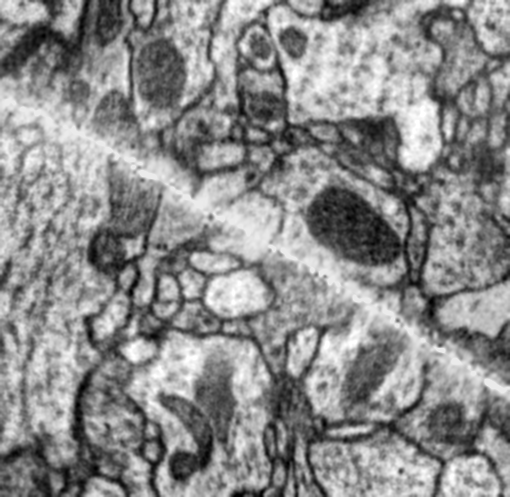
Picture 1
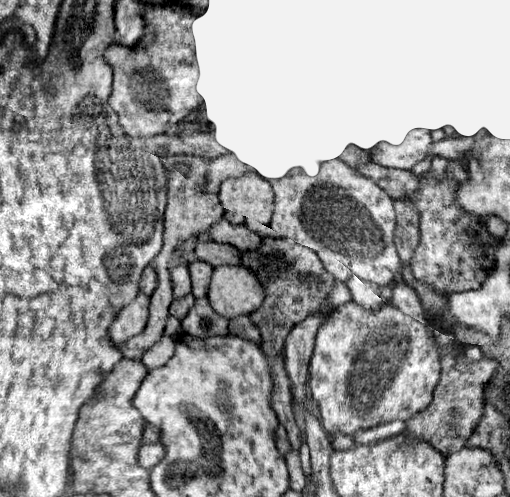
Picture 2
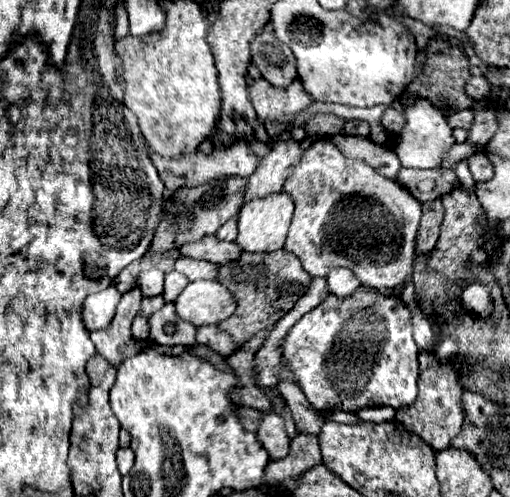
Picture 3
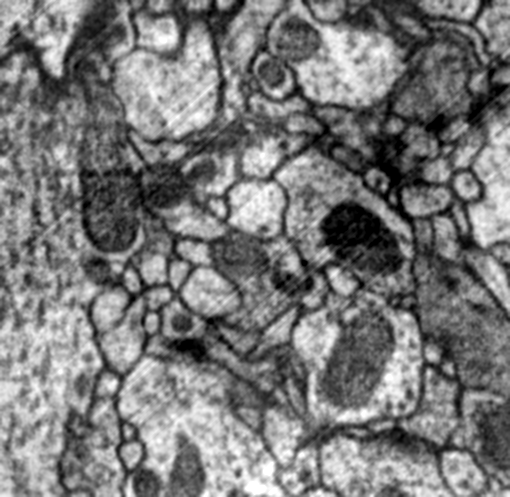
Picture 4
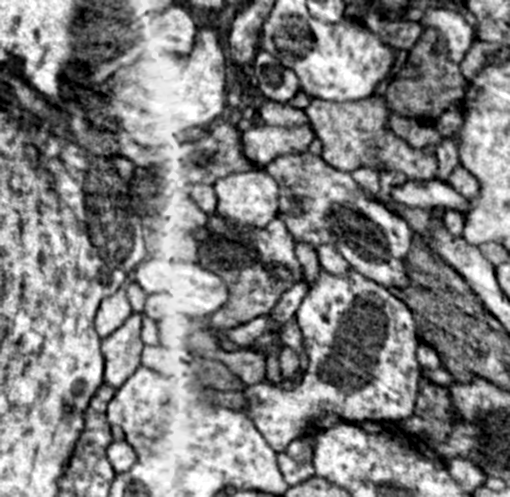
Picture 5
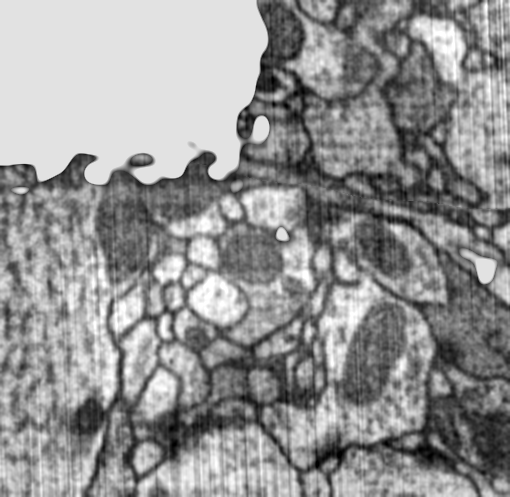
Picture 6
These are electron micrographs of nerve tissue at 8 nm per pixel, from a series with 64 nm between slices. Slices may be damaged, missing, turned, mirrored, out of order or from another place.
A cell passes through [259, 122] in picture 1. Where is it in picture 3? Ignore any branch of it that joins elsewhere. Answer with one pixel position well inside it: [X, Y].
[270, 102]

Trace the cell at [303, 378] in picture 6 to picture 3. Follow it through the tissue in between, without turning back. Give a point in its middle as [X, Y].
[311, 422]

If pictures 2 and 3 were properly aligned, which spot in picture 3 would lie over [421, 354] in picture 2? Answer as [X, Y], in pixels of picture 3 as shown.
[399, 340]

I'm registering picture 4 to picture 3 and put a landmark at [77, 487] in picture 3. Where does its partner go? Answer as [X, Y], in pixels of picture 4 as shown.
[73, 483]

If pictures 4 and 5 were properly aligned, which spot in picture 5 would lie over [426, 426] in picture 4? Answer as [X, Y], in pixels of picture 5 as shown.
[429, 425]

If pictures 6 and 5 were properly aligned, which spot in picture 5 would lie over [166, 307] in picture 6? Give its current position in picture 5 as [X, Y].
[150, 313]

